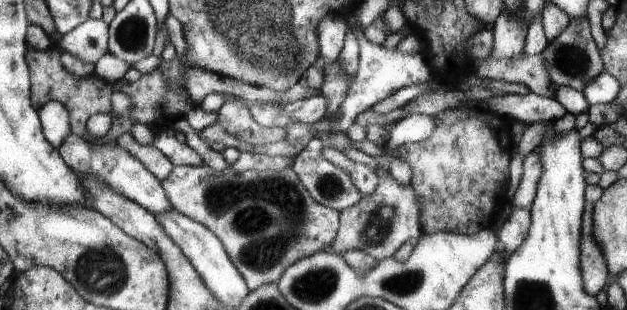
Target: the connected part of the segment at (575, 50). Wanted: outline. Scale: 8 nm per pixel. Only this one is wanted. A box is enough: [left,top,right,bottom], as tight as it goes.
[542,17,604,92]

